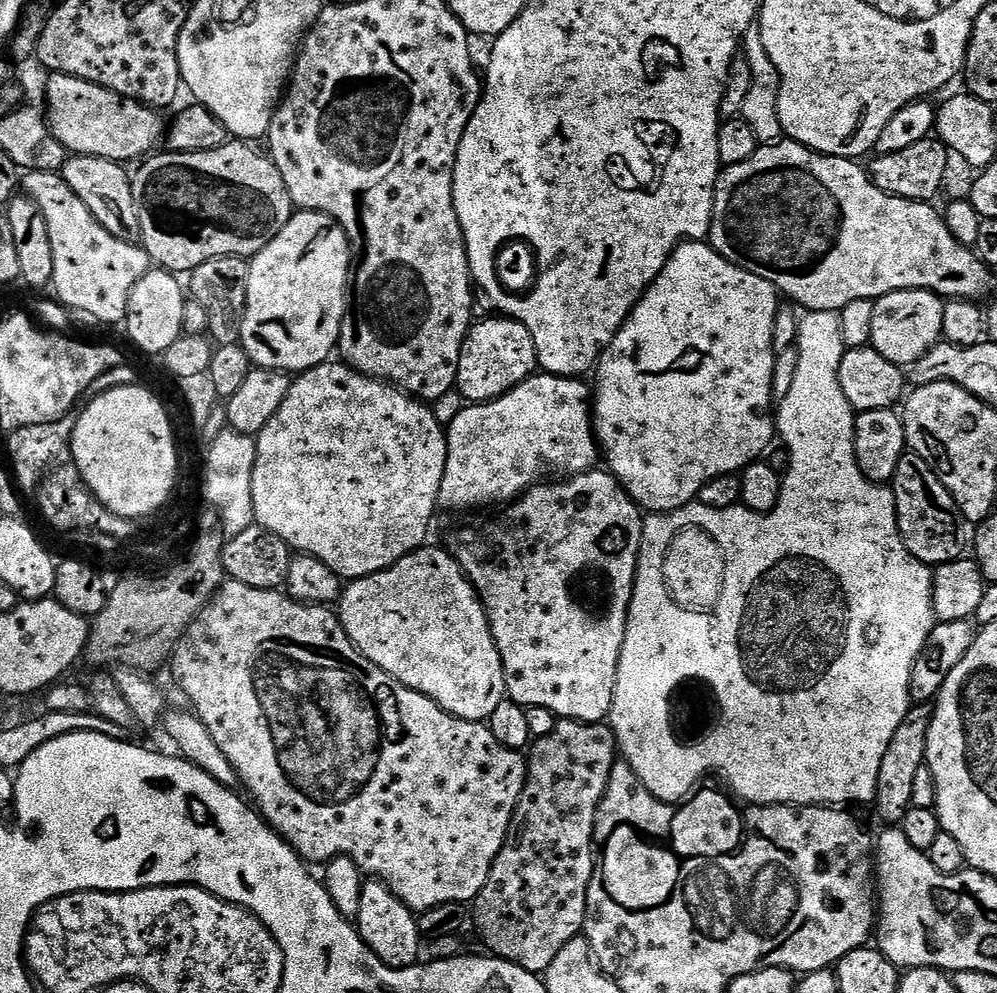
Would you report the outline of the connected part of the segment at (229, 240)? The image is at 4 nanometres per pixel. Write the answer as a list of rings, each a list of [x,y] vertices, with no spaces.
[[[229,142],[218,146],[214,150],[206,150],[205,152],[170,152],[164,150],[161,151],[161,156],[156,156],[157,154],[149,155],[139,165],[141,168],[134,172],[132,176],[132,189],[134,190],[134,202],[140,219],[142,247],[148,253],[148,259],[153,265],[173,274],[181,274],[180,272],[191,274],[195,268],[202,266],[202,262],[210,262],[214,258],[222,258],[223,256],[251,258],[260,253],[280,233],[282,226],[286,226],[286,222],[294,215],[294,205],[290,194],[286,190],[286,182],[282,182],[282,174],[276,169],[274,161],[265,155],[263,151],[261,151],[262,153],[255,152],[252,148],[255,147],[248,142]]]

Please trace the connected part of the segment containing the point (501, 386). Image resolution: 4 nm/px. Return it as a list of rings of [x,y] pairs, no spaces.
[[[492,314],[489,320],[477,319],[468,330],[458,362],[455,391],[459,392],[465,401],[484,404],[487,400],[497,400],[502,394],[506,394],[511,388],[521,384],[533,375],[537,368],[536,347],[530,330],[526,330],[526,326],[520,320],[513,320],[512,317],[503,314]]]

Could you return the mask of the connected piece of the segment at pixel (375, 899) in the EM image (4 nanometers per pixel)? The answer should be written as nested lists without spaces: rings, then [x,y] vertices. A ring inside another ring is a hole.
[[[372,878],[363,885],[354,923],[362,942],[379,960],[391,968],[411,968],[420,956],[422,937],[417,913],[411,912],[385,884]]]

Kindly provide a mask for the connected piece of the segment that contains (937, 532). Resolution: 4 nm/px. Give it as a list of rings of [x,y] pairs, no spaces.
[[[905,451],[903,458],[898,462],[898,470],[892,475],[890,487],[896,499],[896,521],[900,531],[900,540],[906,546],[906,550],[915,560],[929,566],[949,564],[951,560],[961,559],[964,552],[964,528],[966,521],[958,510],[958,502],[942,486],[942,482],[936,477],[936,471],[917,452]]]

